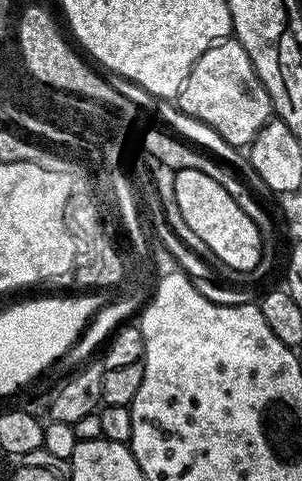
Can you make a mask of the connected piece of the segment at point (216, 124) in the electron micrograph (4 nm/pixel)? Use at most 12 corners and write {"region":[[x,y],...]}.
{"region":[[234,39],[194,63],[174,104],[247,147],[272,100]]}

